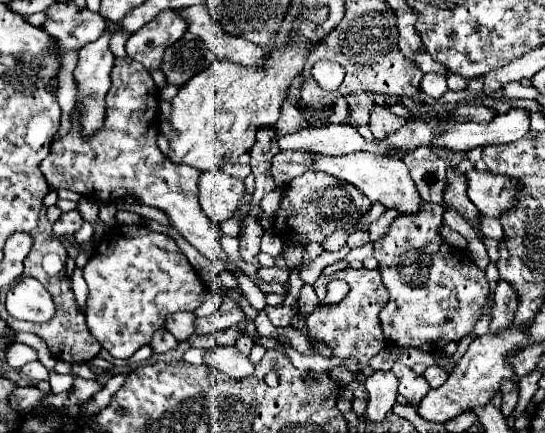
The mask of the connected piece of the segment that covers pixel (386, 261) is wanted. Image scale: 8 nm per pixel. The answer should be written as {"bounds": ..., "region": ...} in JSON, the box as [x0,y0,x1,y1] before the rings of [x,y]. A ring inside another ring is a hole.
{"bounds":[374,199,488,351],"region":[[[422,199],[420,213],[404,213],[390,223],[390,229],[384,237],[374,241],[374,257],[380,263],[380,273],[386,289],[390,291],[390,299],[386,307],[380,311],[382,331],[386,341],[394,347],[418,347],[422,351],[440,351],[450,341],[460,341],[466,333],[474,329],[480,321],[486,297],[488,297],[488,281],[486,275],[474,265],[466,251],[460,251],[446,243],[438,233],[442,225],[444,209],[442,205],[434,205]]]}

